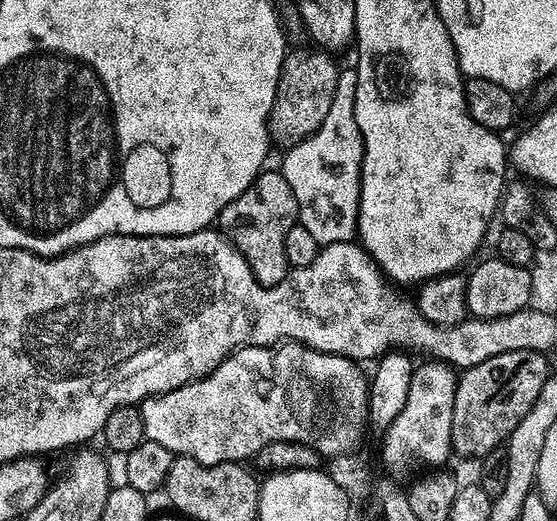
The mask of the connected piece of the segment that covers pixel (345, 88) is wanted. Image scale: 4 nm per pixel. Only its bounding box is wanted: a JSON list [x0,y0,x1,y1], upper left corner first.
[280,68,364,247]

